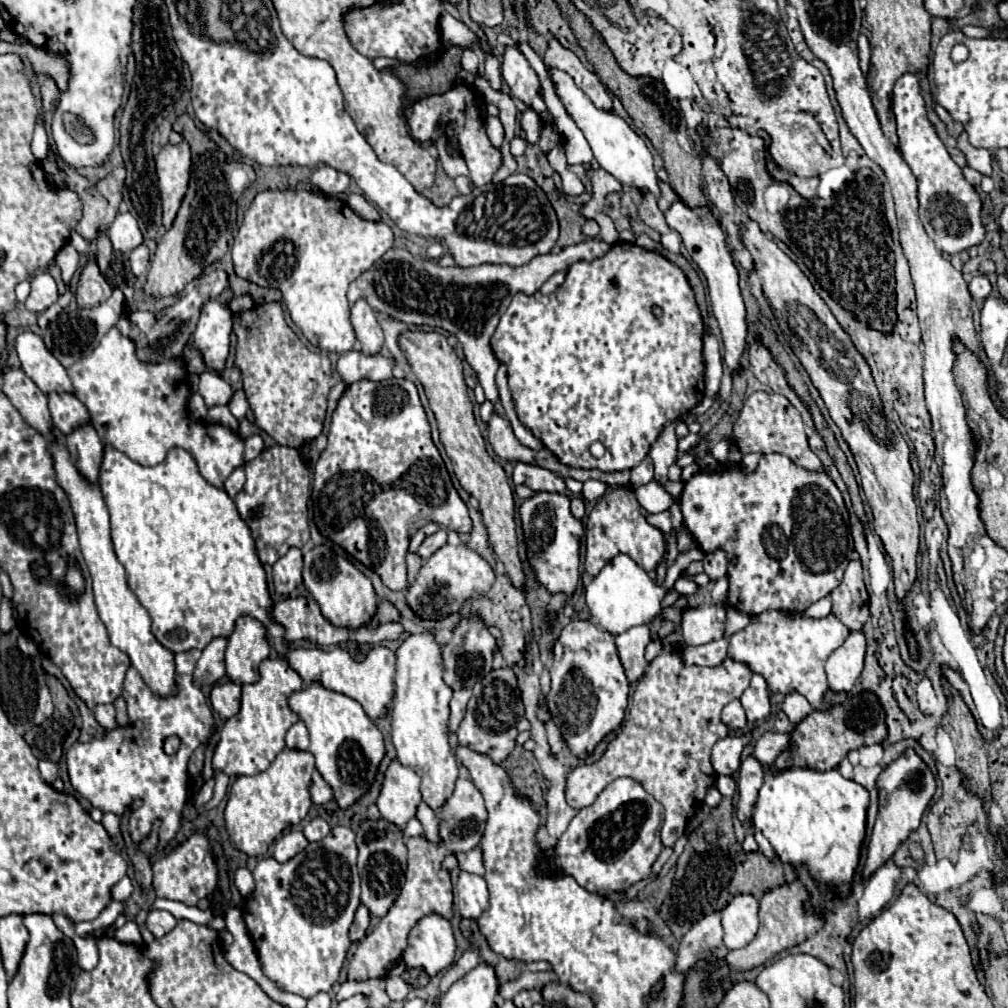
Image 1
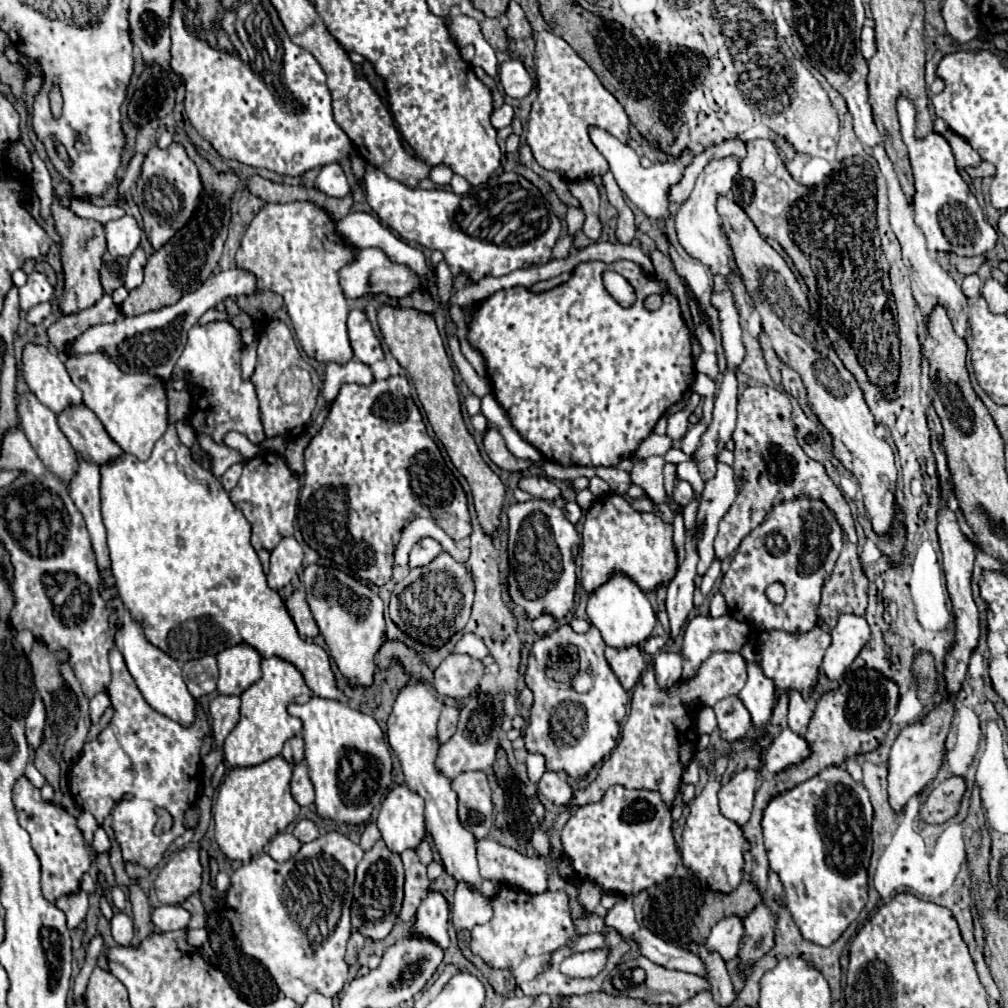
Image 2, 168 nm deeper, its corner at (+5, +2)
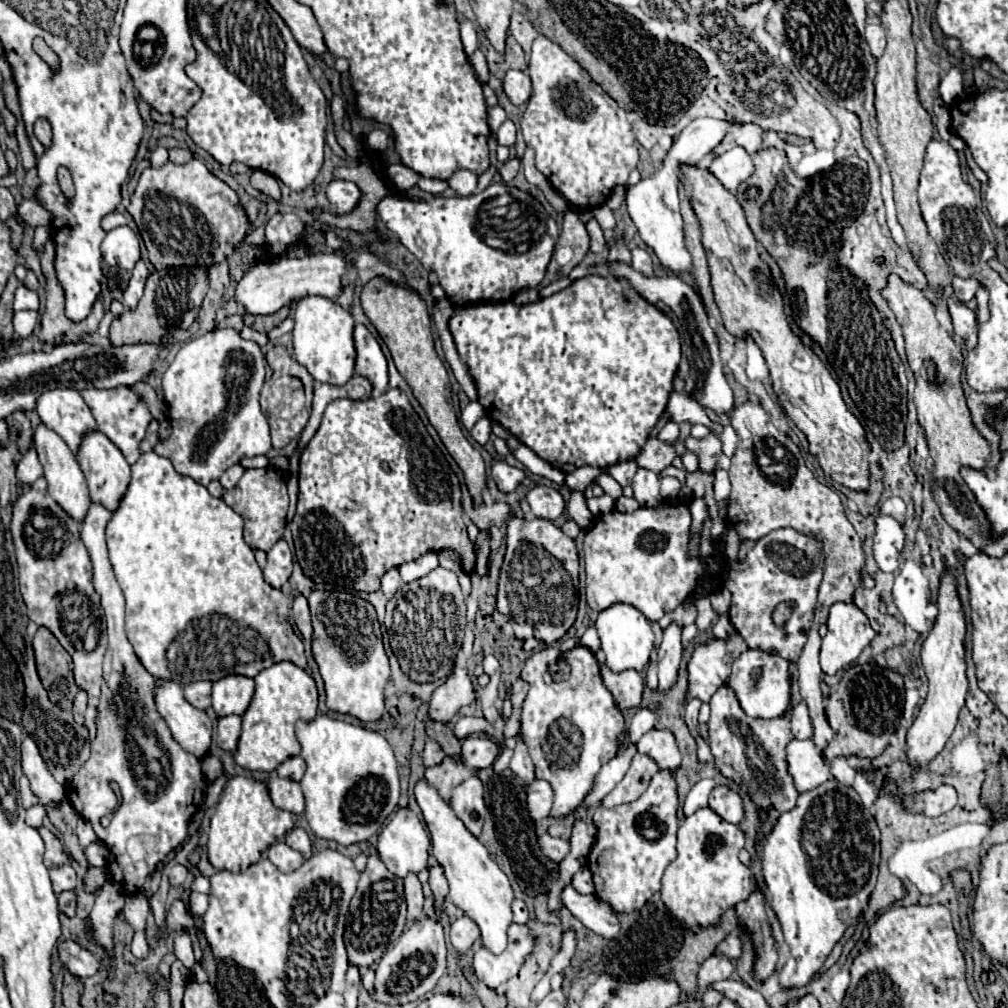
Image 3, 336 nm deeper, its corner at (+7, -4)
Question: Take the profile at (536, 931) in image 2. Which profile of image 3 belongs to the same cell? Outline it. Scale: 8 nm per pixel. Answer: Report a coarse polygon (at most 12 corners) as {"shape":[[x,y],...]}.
{"shape":[[510,923],[508,947],[474,953],[474,971],[500,987],[526,963],[536,941],[528,925]]}

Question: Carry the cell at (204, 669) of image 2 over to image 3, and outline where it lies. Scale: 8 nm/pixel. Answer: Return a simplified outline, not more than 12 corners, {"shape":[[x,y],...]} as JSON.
{"shape":[[210,681],[184,687],[184,697],[194,707],[210,707]]}

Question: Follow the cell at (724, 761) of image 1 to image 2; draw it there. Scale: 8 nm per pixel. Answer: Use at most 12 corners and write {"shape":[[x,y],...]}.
{"shape":[[712,749],[710,771],[690,801],[682,831],[684,867],[712,891],[742,881],[744,835],[718,807]]}

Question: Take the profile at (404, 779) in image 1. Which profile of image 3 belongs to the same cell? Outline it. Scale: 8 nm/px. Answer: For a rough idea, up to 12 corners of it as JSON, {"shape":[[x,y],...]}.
{"shape":[[400,807],[376,845],[398,877],[428,867],[430,837]]}

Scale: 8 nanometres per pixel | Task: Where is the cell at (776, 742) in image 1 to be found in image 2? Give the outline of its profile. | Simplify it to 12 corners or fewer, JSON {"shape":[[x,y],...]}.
{"shape":[[784,729],[764,751],[770,775],[808,759],[808,741]]}

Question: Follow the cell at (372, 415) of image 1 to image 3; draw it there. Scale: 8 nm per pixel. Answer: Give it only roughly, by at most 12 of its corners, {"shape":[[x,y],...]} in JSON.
{"shape":[[402,389],[334,399],[290,523],[316,583],[476,563],[462,491]]}

